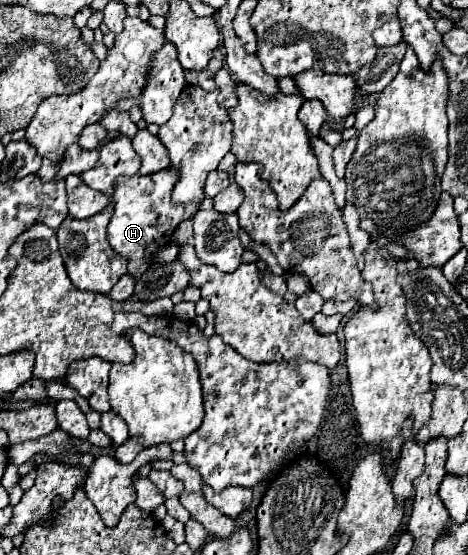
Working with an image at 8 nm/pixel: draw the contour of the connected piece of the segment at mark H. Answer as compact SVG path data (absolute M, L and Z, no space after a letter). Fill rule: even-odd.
M170 168L148 176L118 176L114 182L114 214L108 224L108 242L116 250L116 254L128 260L128 274L132 274L134 278L140 278L142 272L146 272L146 268L154 264L154 254L172 242L172 234L180 226L180 222L192 218L200 208L198 202L174 206L174 182L178 182L178 172Z

